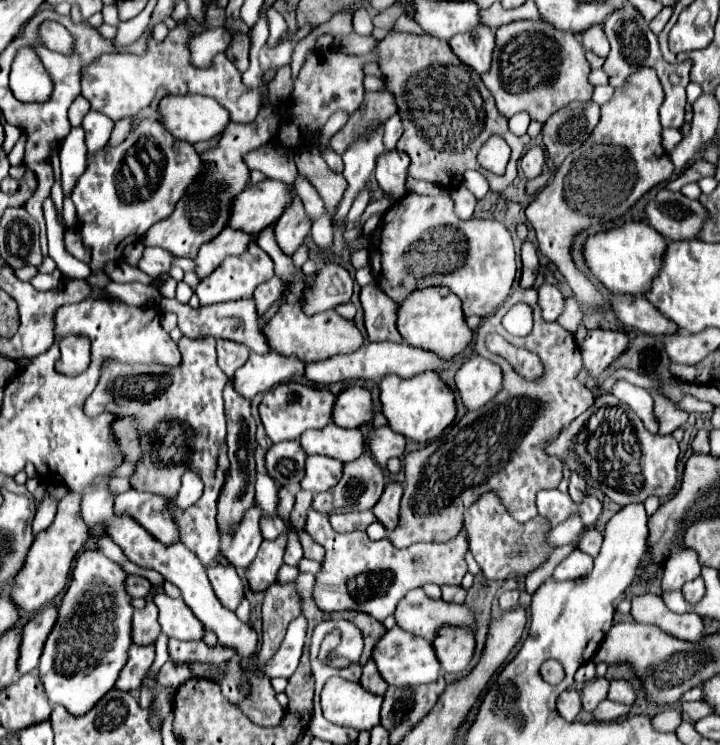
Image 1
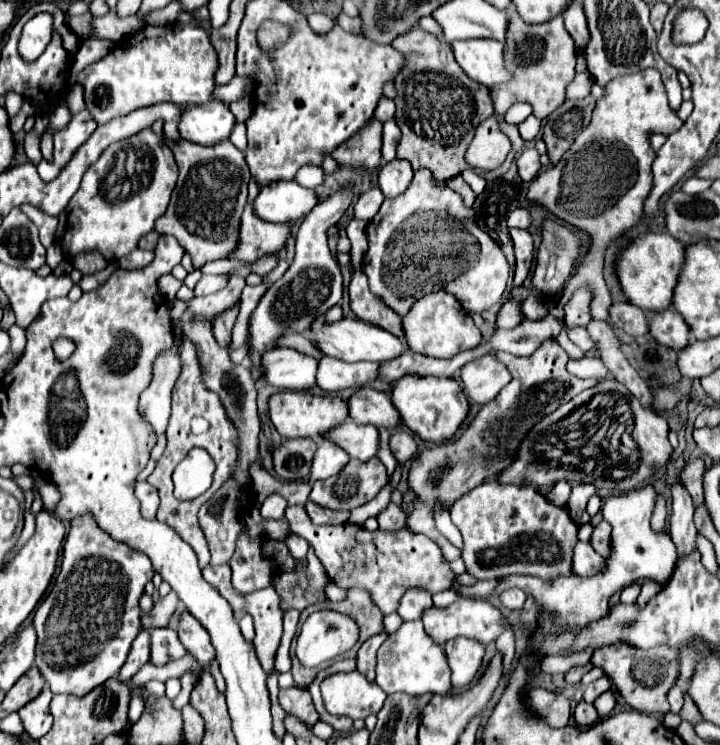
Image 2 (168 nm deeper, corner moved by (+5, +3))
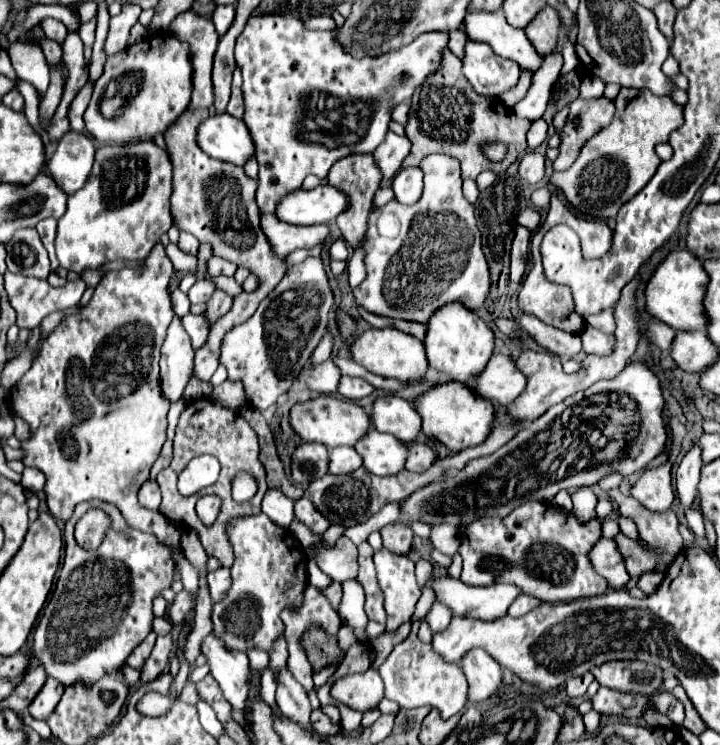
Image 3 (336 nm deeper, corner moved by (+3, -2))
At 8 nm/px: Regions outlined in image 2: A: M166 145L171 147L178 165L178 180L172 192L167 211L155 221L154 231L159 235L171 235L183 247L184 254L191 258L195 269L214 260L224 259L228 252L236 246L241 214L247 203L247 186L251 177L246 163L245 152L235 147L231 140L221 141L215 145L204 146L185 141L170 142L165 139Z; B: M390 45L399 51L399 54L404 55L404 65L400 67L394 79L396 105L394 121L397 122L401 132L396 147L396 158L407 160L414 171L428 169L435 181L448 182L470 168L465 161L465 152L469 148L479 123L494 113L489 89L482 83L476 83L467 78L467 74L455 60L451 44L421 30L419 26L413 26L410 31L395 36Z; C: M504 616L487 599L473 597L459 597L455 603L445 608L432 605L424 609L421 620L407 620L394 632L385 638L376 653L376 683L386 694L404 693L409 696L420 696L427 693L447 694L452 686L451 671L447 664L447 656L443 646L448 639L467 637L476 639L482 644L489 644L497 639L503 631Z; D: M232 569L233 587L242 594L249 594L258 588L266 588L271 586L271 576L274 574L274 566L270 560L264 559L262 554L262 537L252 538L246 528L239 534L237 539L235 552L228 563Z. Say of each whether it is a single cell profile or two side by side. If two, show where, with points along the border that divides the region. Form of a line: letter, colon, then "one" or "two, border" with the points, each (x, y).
A: one
B: one
C: two, border (421, 620), (424, 630), (442, 646)
D: one

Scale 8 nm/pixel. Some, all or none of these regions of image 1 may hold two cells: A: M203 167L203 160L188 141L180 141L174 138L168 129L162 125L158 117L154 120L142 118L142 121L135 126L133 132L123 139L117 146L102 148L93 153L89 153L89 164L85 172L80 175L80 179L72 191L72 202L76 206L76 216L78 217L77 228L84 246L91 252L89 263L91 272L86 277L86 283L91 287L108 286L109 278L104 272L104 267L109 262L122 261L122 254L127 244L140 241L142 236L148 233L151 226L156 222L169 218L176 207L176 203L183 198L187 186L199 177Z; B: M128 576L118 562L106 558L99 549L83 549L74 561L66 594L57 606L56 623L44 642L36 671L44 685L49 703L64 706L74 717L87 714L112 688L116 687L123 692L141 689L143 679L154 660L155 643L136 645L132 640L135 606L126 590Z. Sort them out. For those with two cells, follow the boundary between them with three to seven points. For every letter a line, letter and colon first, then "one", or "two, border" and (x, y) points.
A: one
B: two, border (134, 644), (129, 648), (128, 658), (118, 674), (115, 686)

